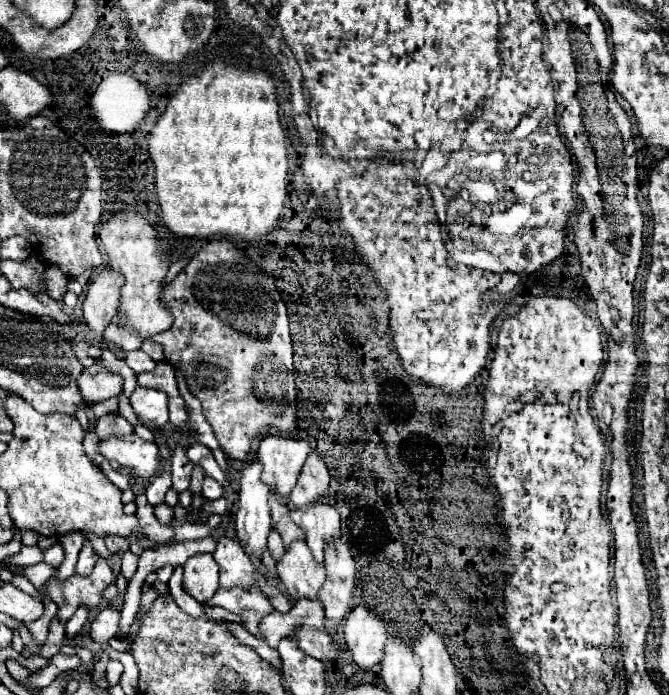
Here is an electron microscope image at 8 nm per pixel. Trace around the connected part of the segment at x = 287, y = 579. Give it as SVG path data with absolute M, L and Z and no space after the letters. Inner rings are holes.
M305 540L293 542L277 562L277 574L291 598L315 598L325 582L323 564L315 562Z

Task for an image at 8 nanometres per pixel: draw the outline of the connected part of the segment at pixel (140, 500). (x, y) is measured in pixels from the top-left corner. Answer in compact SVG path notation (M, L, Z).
M141 494L135 498L137 500L137 518L139 518L139 524L143 528L143 532L153 540L153 542L159 542L159 544L171 544L175 540L175 530L171 524L161 524L155 514L153 514L153 506L147 502L147 498Z

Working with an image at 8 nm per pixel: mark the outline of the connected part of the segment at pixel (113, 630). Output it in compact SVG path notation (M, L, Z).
M101 610L97 614L97 618L91 622L91 638L99 644L109 644L109 640L117 634L117 626L119 626L119 614L117 610Z

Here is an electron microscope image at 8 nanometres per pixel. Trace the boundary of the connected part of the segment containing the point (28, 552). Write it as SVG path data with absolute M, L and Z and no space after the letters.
M23 546L19 550L19 554L15 556L5 556L1 560L1 564L17 564L17 566L31 566L31 564L37 564L43 560L43 552L37 548L37 546Z

